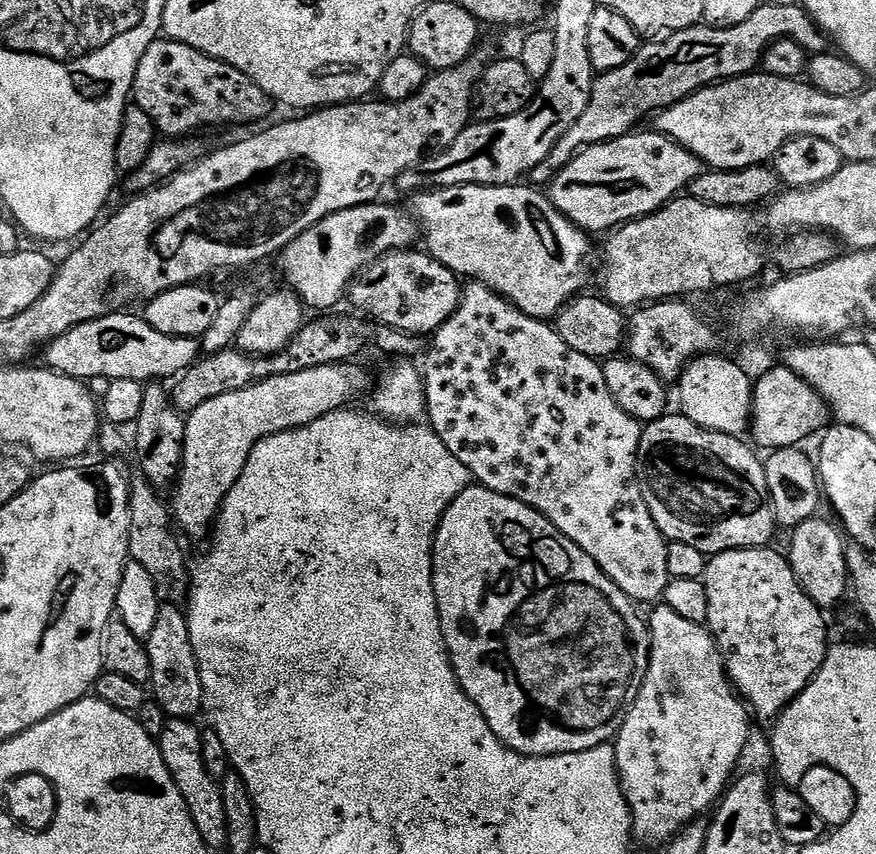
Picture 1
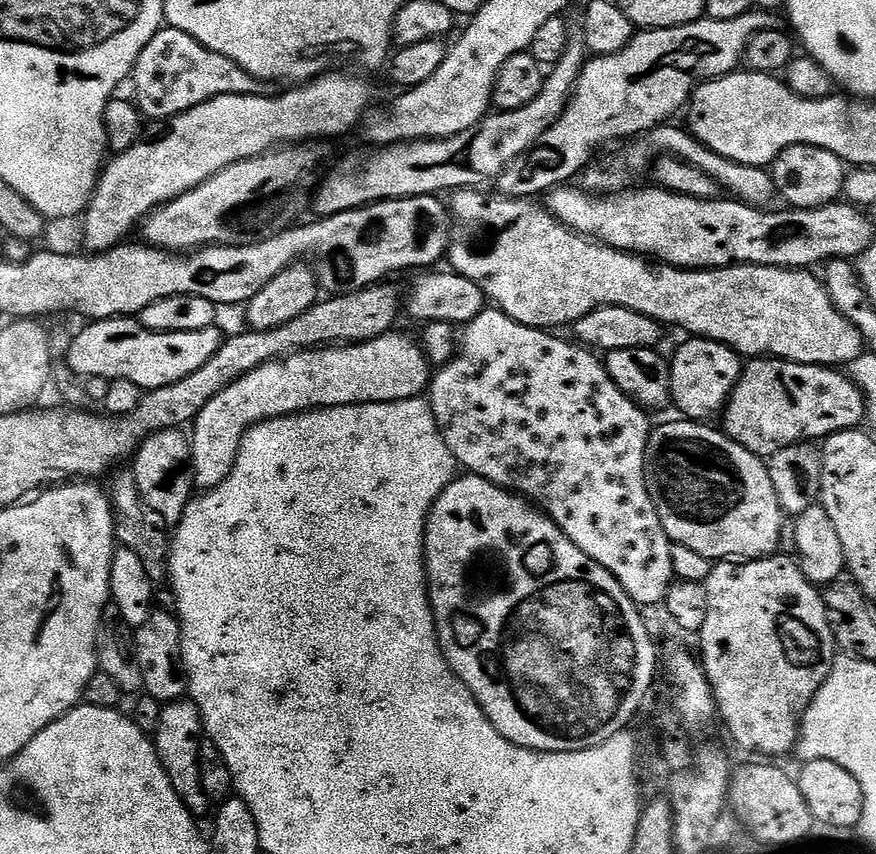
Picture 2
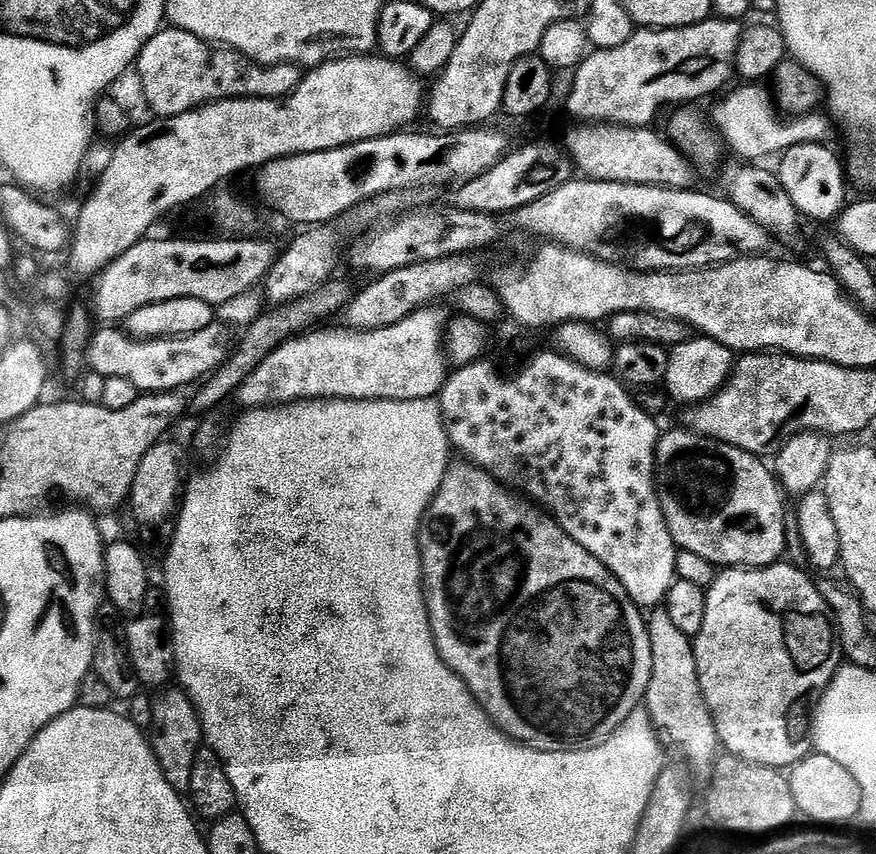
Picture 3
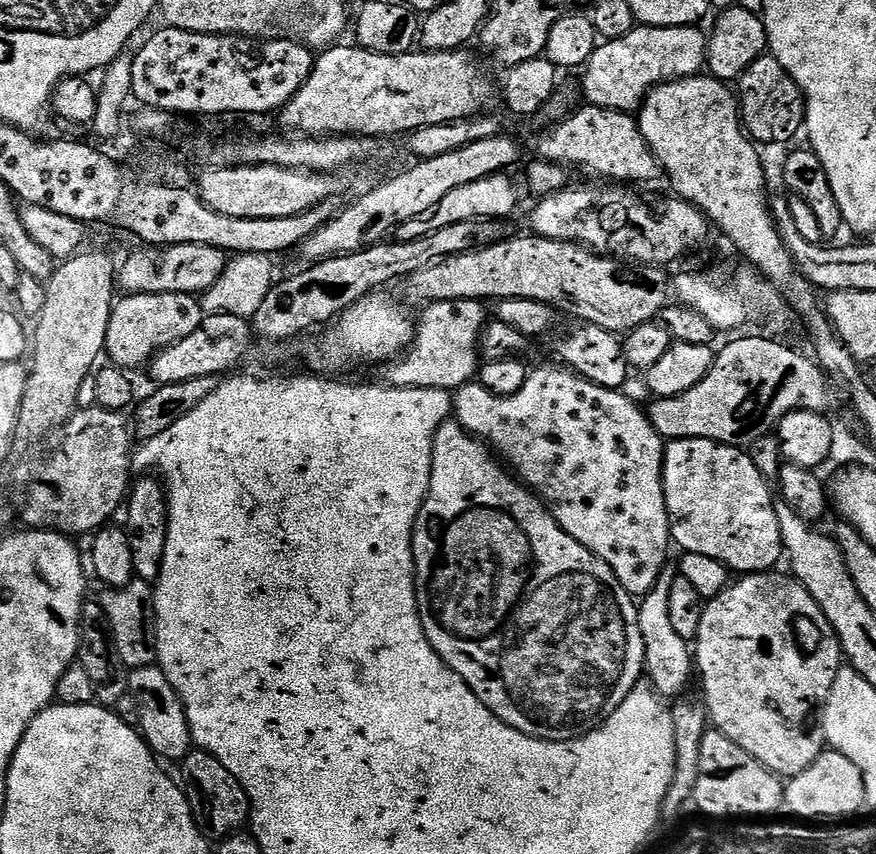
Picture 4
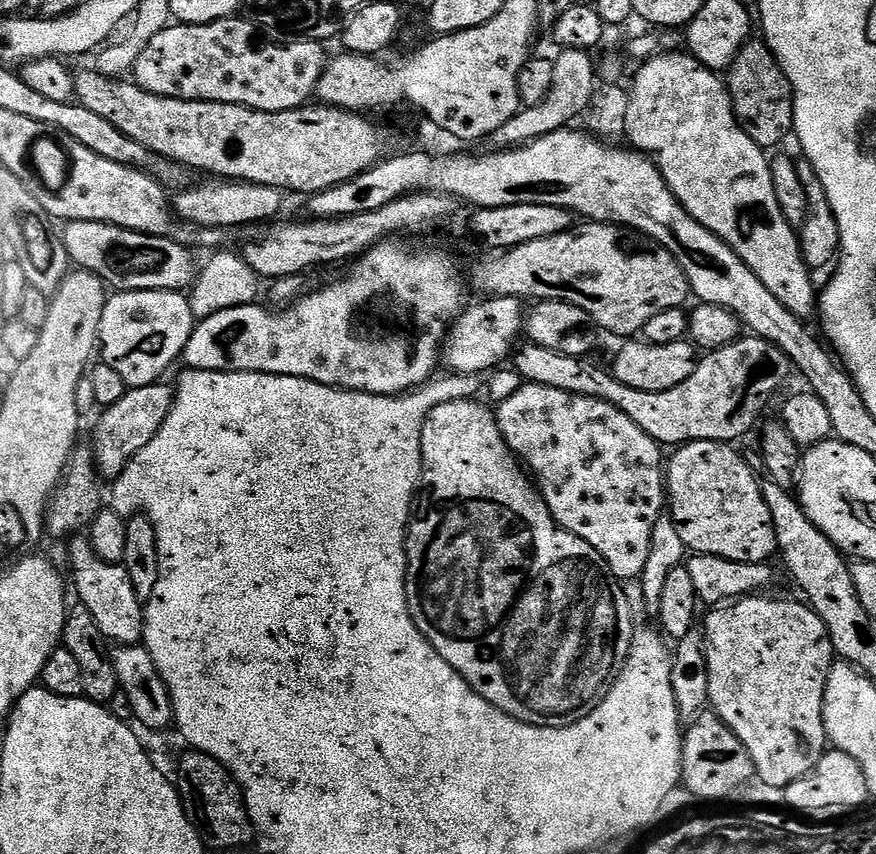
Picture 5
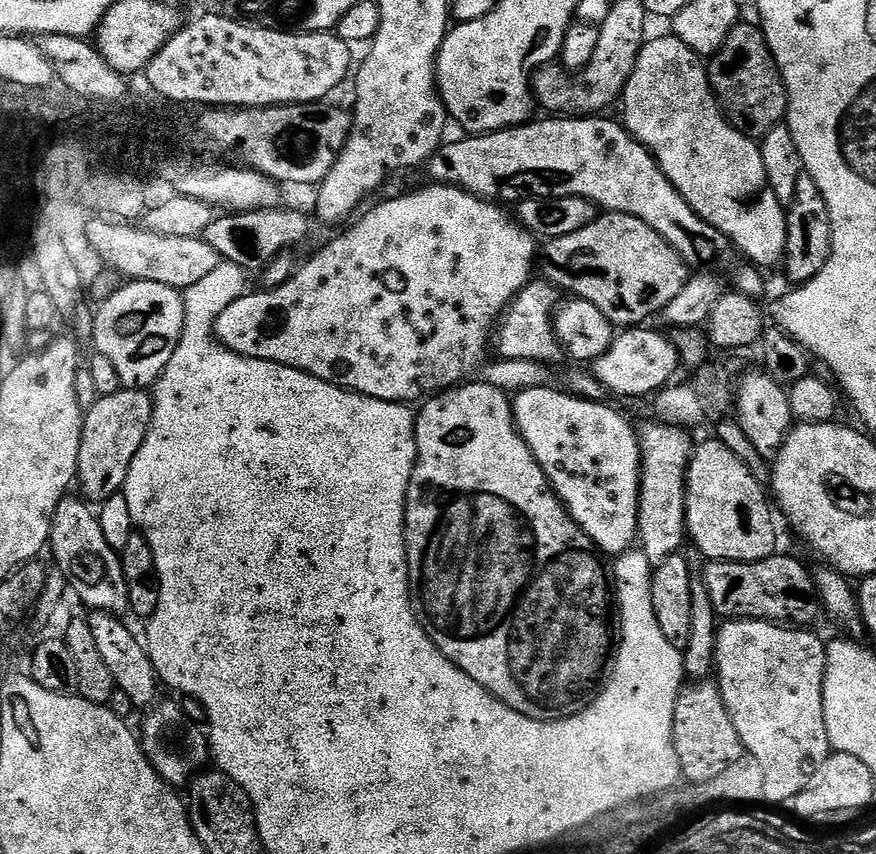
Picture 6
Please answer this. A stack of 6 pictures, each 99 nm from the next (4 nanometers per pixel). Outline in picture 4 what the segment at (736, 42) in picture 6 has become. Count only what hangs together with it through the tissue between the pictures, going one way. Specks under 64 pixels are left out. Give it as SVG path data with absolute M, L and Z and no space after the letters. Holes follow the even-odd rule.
M771 54L759 56L738 81L738 107L745 132L757 145L788 144L806 124L805 98L798 82Z

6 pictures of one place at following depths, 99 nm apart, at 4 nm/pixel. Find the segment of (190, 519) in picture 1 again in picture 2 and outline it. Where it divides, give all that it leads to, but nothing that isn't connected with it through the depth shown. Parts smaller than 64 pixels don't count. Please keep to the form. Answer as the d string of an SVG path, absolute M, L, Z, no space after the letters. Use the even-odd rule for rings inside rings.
M399 330L386 332L365 344L321 346L266 362L226 386L197 414L190 428L195 487L207 490L221 484L234 466L242 438L263 420L310 412L313 408L414 400L429 384L430 365L423 348Z

